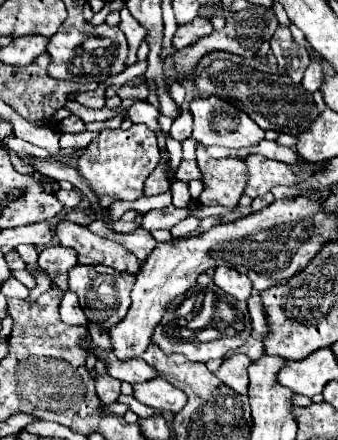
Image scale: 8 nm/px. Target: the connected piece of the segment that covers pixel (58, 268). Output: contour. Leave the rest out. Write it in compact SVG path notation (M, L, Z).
M49 245L39 255L39 267L51 277L51 281L61 289L67 291L67 271L77 265L77 253L73 249L65 249L61 245Z

